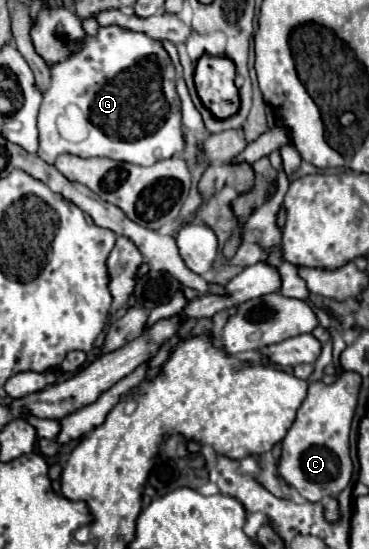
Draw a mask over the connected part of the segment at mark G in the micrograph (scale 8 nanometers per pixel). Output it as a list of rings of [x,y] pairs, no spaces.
[[[119,26],[99,28],[97,36],[87,36],[83,50],[71,54],[65,62],[51,68],[51,86],[43,96],[39,110],[39,150],[37,156],[53,164],[61,154],[77,154],[81,158],[103,156],[119,162],[151,166],[159,160],[183,152],[185,140],[181,132],[181,100],[175,92],[175,68],[161,42]]]

